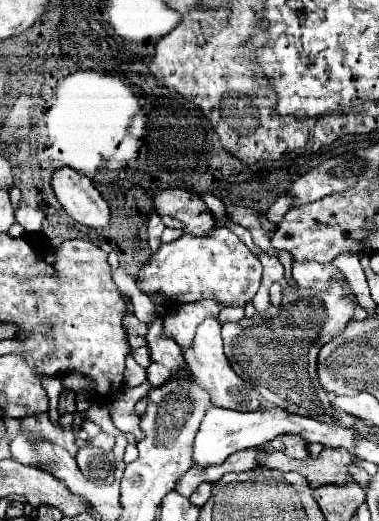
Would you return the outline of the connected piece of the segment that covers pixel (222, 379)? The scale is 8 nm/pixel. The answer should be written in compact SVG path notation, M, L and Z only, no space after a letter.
M205 319L199 327L197 327L197 335L193 345L183 353L185 361L189 365L189 371L193 375L193 379L209 393L211 403L215 407L223 407L223 409L233 409L233 411L257 411L261 407L261 397L255 389L247 387L243 383L241 377L237 377L237 373L231 369L225 353L223 353L223 339L221 339L221 325L217 323L217 319Z

